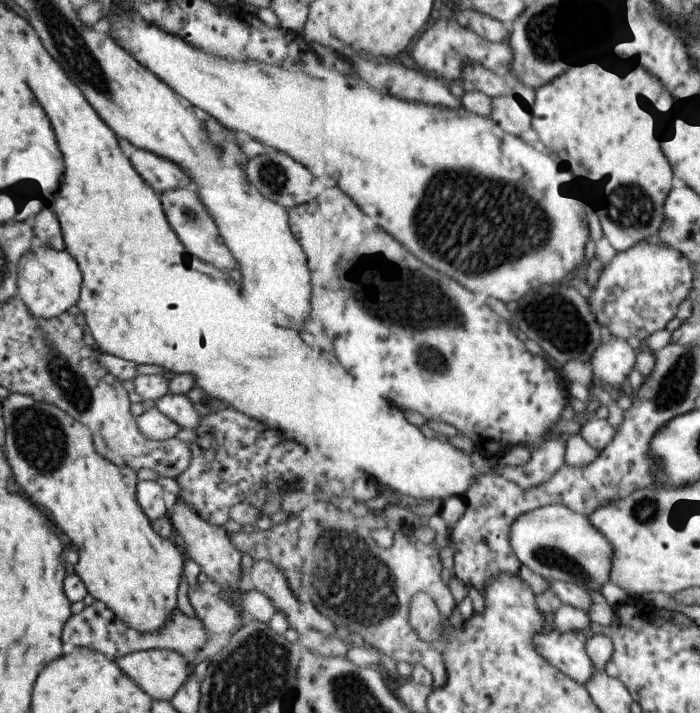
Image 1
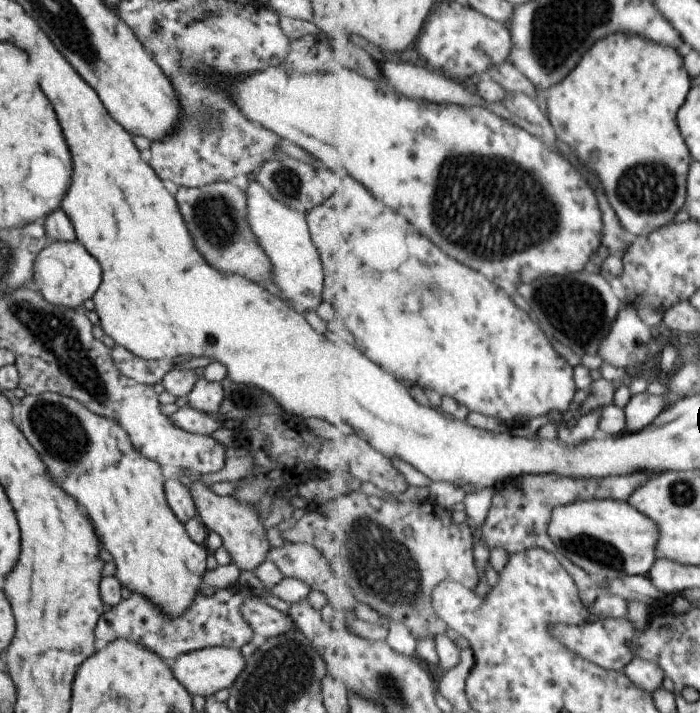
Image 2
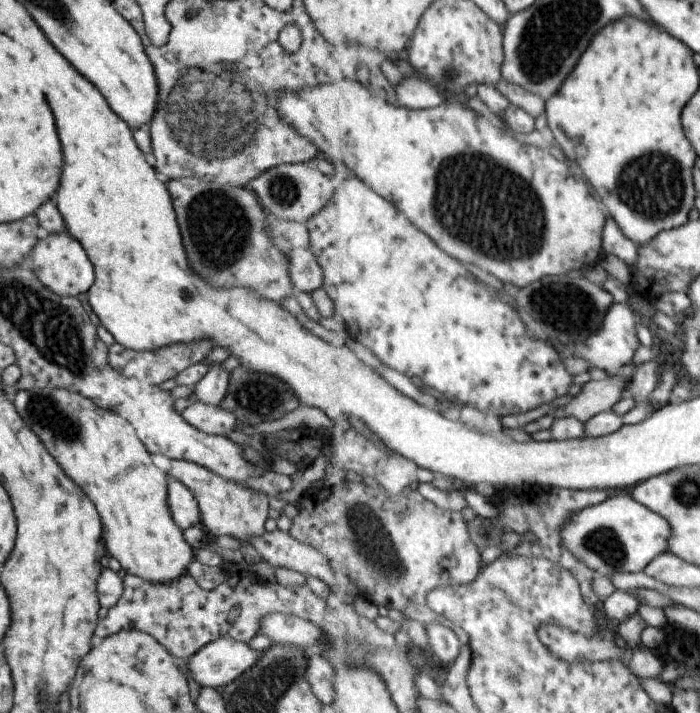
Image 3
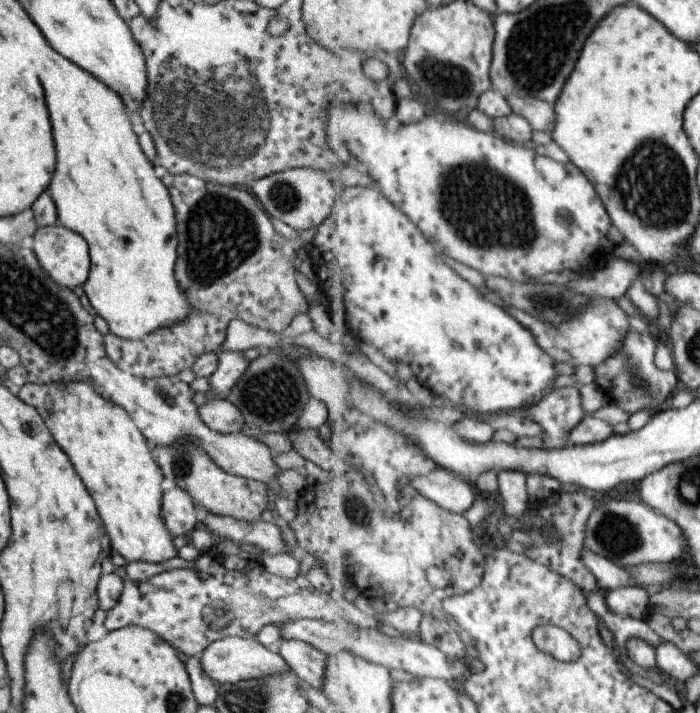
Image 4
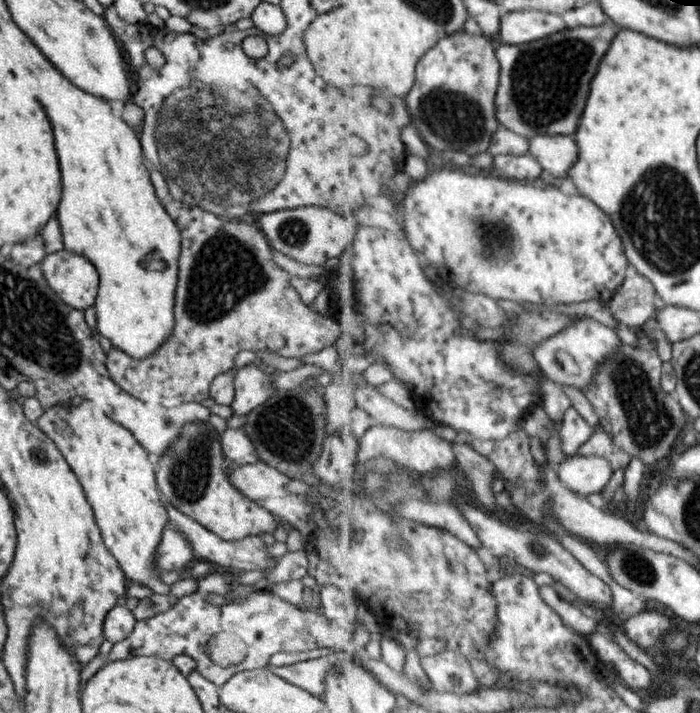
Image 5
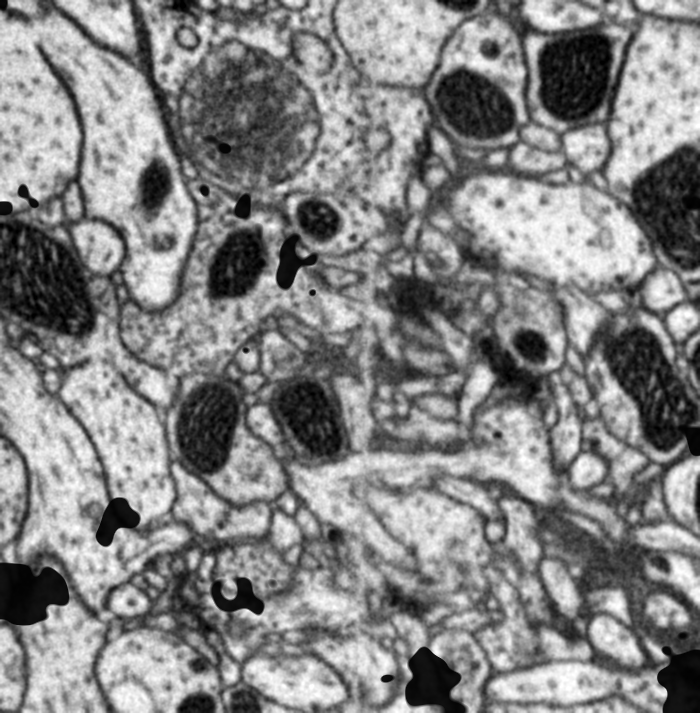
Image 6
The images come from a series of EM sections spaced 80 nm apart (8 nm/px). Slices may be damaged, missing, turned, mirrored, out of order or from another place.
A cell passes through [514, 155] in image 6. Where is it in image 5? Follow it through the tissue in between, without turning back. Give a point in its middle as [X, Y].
[517, 167]

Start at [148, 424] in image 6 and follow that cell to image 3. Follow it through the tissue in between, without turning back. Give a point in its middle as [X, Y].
[113, 470]

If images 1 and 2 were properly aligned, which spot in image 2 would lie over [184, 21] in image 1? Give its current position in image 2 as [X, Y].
[194, 20]

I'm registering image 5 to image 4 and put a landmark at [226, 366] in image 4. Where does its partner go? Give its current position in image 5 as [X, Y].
[235, 399]

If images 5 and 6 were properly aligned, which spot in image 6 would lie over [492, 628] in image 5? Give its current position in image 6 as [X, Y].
[503, 614]

